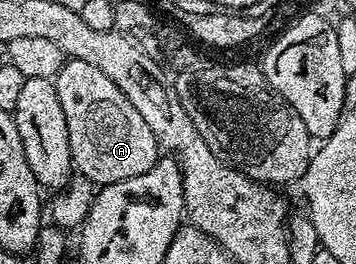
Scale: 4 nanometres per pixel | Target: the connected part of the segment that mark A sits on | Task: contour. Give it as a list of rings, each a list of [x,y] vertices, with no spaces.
[[[66,59],[53,83],[64,109],[73,168],[87,181],[98,187],[120,183],[120,179],[144,175],[157,163],[160,146],[156,135],[152,135],[152,127],[144,123],[140,111],[128,103],[128,95],[104,71],[83,61]]]

